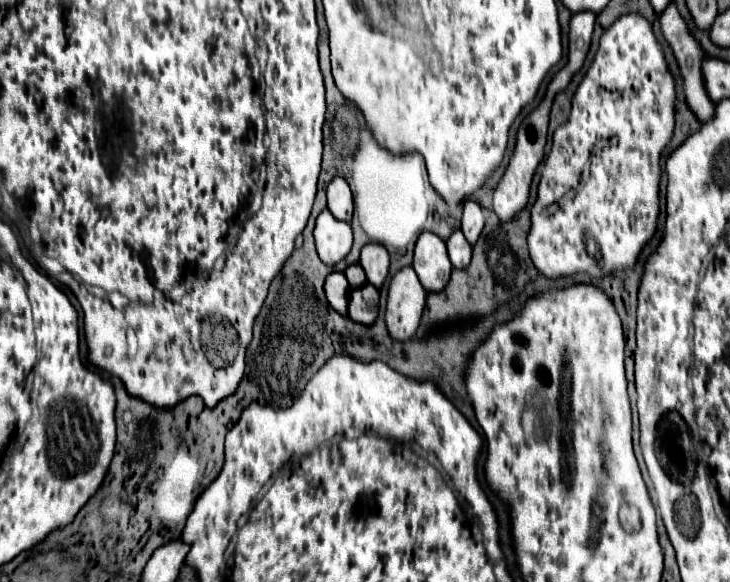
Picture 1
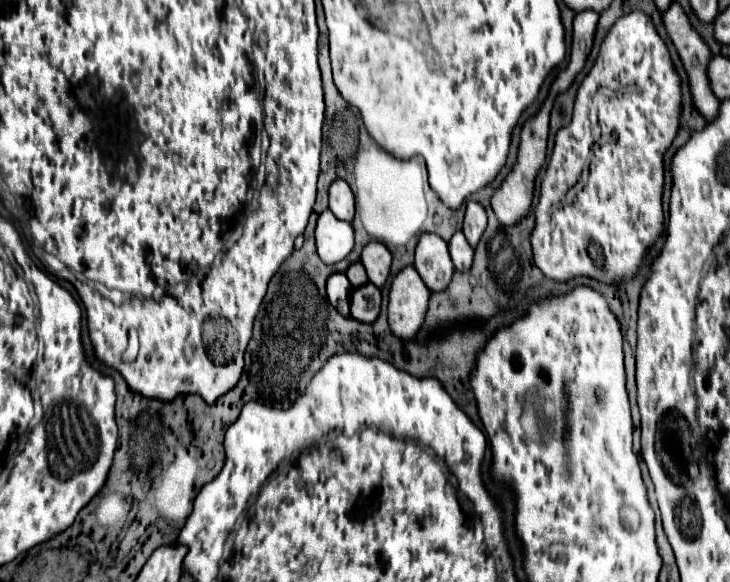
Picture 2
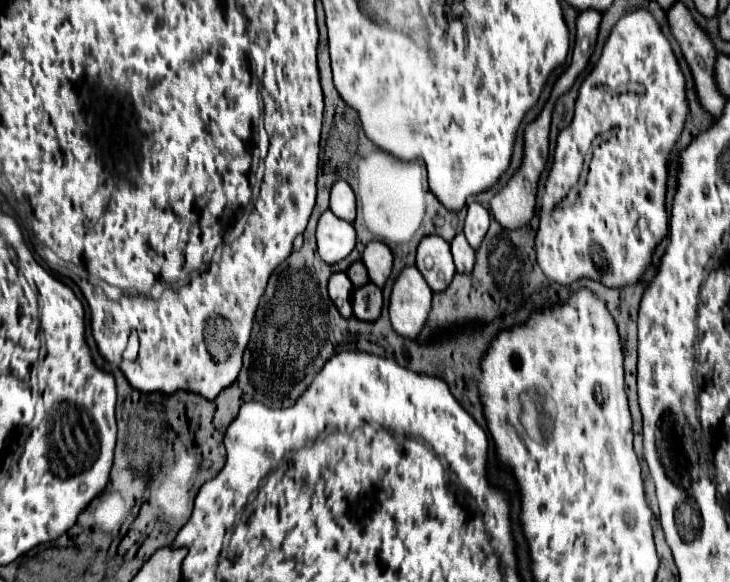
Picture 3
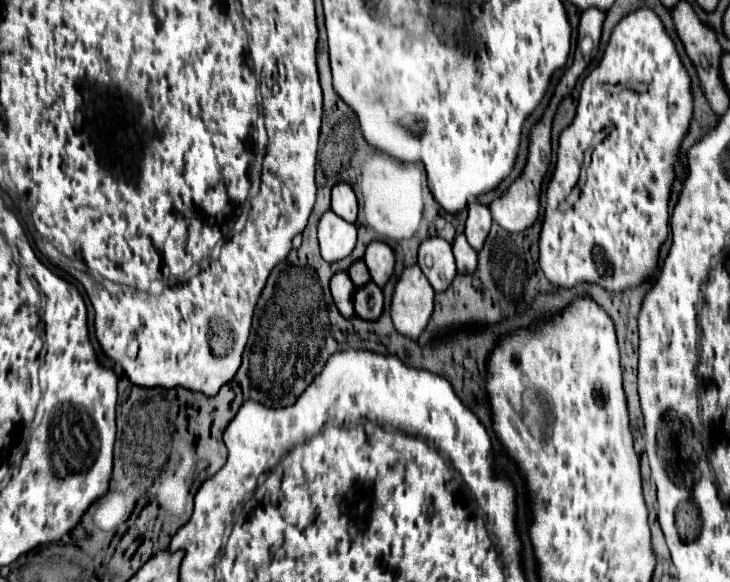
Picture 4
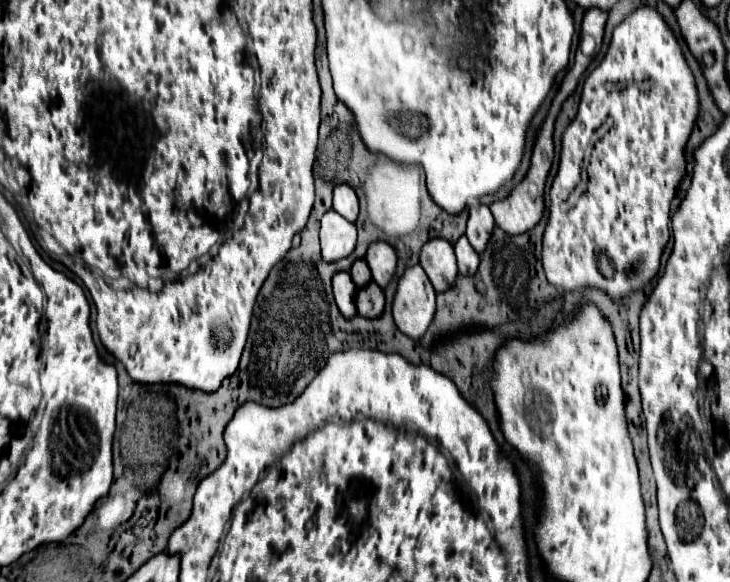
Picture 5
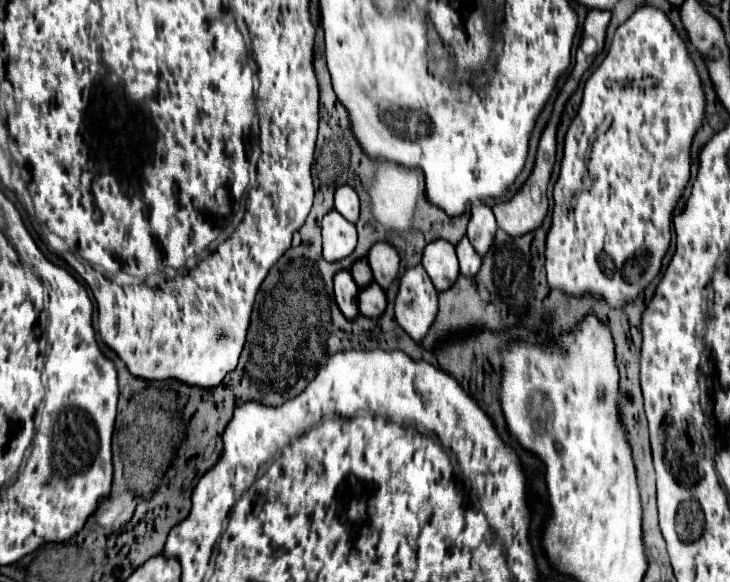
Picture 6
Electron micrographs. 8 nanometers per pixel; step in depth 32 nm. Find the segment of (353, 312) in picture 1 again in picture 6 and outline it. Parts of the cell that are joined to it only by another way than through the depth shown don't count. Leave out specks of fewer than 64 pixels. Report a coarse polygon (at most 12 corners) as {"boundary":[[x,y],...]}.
{"boundary":[[376,282],[362,288],[358,308],[368,318],[386,310],[384,290]]}

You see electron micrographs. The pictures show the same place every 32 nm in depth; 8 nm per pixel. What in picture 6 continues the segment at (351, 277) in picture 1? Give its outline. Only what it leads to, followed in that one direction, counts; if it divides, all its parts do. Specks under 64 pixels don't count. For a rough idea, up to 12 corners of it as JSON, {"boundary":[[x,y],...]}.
{"boundary":[[366,258],[358,260],[350,272],[360,288],[374,280]]}

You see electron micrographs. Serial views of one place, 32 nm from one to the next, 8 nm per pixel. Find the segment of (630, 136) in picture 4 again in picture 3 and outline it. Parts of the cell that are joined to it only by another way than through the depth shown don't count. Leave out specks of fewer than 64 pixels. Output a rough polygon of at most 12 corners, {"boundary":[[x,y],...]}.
{"boundary":[[652,12],[612,28],[558,134],[550,282],[640,282],[668,234],[686,78]]}

